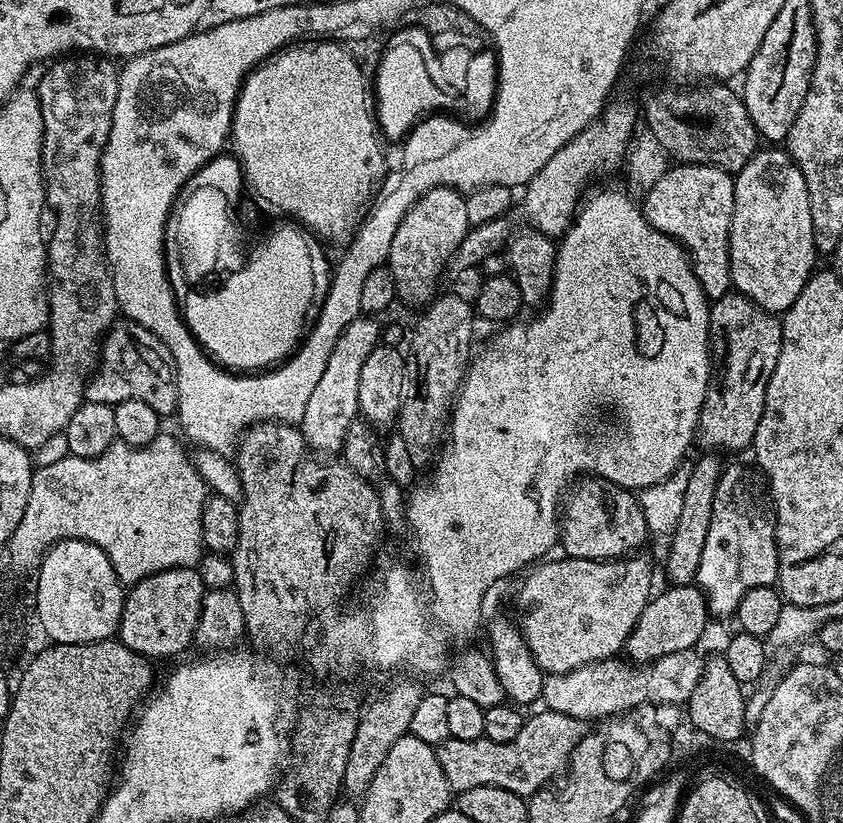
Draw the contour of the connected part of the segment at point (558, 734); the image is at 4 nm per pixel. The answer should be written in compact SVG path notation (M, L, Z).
M540 710L537 716L529 715L525 719L522 730L518 730L518 735L510 742L449 738L436 748L436 757L453 793L474 790L474 786L498 786L529 798L536 791L547 789L552 772L561 767L564 756L568 756L568 751L573 750L589 731L589 721L561 712Z

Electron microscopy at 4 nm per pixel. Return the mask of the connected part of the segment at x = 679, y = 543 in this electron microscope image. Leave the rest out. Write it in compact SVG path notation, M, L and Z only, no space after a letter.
M704 454L701 460L695 461L690 473L690 480L686 485L682 499L682 510L679 511L678 524L674 528L668 555L662 560L669 585L692 584L695 581L698 562L702 562L702 546L706 546L706 533L710 530L710 514L714 510L714 494L722 471L722 463L720 464L719 458L721 459L716 454Z

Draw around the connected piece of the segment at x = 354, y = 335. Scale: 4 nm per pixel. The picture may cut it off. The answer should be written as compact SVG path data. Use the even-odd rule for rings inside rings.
M357 318L342 330L338 342L334 342L334 350L330 350L330 359L326 362L321 380L316 383L310 399L306 401L306 410L298 421L298 427L313 453L339 453L344 447L346 430L350 430L352 421L357 419L360 411L358 378L362 378L362 362L370 358L370 354L382 340L381 325L376 325L372 320L375 319Z

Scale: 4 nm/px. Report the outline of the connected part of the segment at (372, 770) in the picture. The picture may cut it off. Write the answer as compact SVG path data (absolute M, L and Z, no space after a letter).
M417 681L398 682L381 698L370 699L363 705L360 718L356 723L354 741L351 742L350 754L347 755L346 770L343 772L343 791L355 798L361 797L373 780L382 759L389 752L390 746L408 732L410 719L414 716L414 709L424 695L424 690Z

